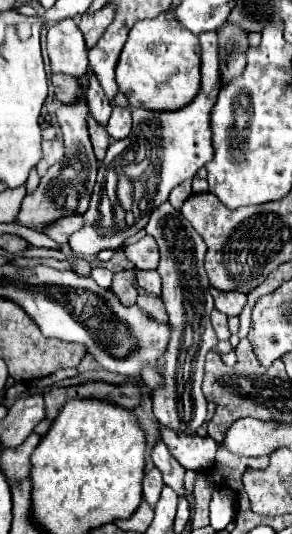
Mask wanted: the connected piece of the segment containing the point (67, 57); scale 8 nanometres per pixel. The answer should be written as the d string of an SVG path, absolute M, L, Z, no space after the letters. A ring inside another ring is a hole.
M62 20L48 28L46 50L52 72L82 78L88 72L88 48L74 20Z

